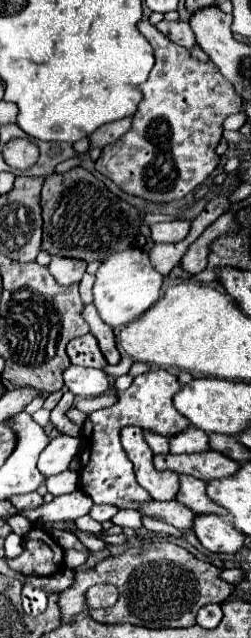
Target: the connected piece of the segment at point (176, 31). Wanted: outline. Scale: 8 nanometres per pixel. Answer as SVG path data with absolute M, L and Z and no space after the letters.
M162 19L156 29L166 35L170 41L186 47L186 49L192 49L196 45L196 39L194 39L194 33L190 29L190 23L188 21L182 21L182 19L176 19L176 21L166 21Z

